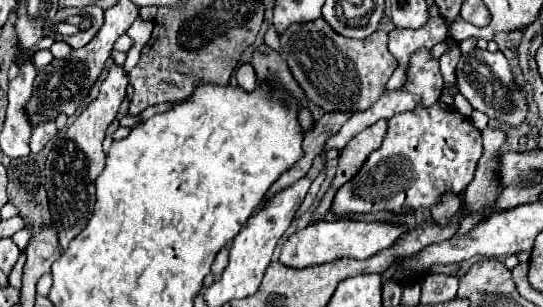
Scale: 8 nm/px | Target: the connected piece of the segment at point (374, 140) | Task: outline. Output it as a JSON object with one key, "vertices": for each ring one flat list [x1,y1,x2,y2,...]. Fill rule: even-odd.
{"vertices":[[379,120,373,126,369,126,367,130,363,130,361,134,357,134,355,138,349,140,349,144,339,154,337,176,335,176,329,192,325,194,321,206,315,210,313,220,321,220,325,216,325,212,331,208,331,200,333,200,337,188,343,186,347,180,351,180,351,176,355,176,359,172,359,168,363,166,367,156,381,146,385,132,387,132,387,120]]}

